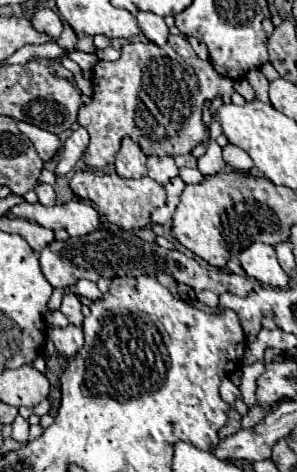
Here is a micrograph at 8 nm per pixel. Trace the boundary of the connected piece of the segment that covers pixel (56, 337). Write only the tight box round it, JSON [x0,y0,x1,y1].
[49,325,83,359]

